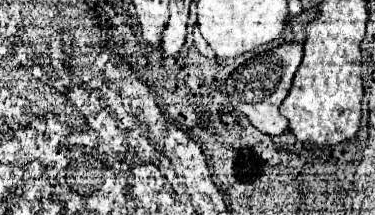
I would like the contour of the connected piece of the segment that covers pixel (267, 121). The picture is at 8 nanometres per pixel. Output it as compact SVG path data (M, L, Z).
M281 44L271 50L263 50L255 54L255 62L251 62L251 94L259 94L259 98L251 98L251 102L239 102L239 110L253 122L253 126L269 136L283 134L287 128L287 120L279 114L279 106L285 100L295 70L299 68L303 58L301 44Z

